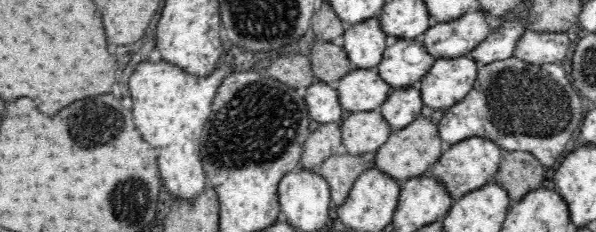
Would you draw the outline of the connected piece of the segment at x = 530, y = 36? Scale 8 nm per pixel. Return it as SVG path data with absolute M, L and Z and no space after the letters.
M527 30L518 40L513 56L531 64L552 64L568 54L571 41L567 32L538 32Z

